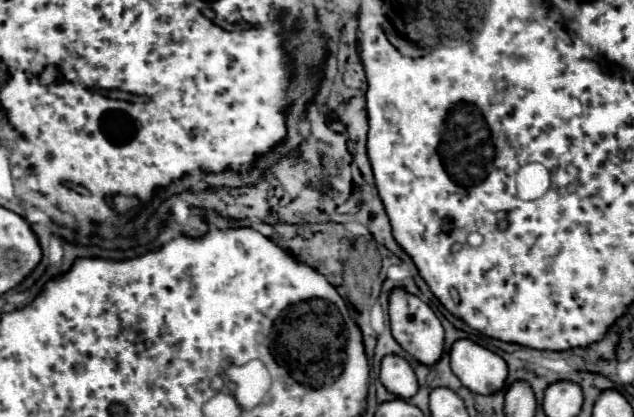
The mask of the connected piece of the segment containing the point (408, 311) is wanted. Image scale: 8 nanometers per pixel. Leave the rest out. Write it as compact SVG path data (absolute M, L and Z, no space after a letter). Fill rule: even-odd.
M396 289L390 295L390 325L392 325L392 337L396 339L396 343L408 353L412 355L418 363L430 367L434 363L440 361L442 351L444 351L444 329L438 321L438 317L434 315L434 311L420 301L418 297Z

